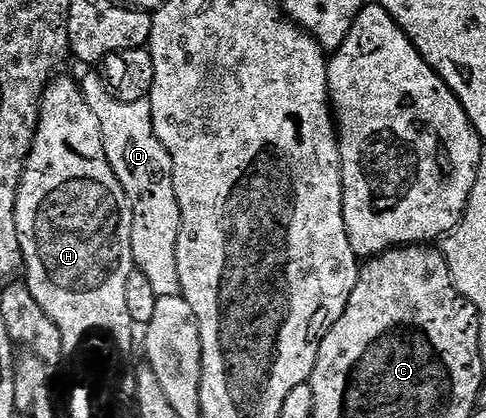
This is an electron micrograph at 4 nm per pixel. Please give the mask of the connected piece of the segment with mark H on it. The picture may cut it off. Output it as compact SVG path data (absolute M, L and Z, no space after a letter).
M53 78L44 90L38 129L18 189L18 205L16 206L18 241L22 241L23 270L26 275L28 271L26 282L30 293L34 293L34 301L38 301L38 305L42 305L42 309L46 309L46 317L50 317L50 321L54 321L58 325L62 339L72 339L72 343L77 343L76 335L80 335L80 331L84 331L84 327L112 327L112 331L116 331L116 335L128 335L128 321L131 317L130 309L126 309L126 277L130 277L130 273L134 270L132 261L132 203L122 189L122 185L106 157L106 149L102 141L102 125L98 125L98 117L94 117L94 109L90 109L90 105L86 105L86 97L82 93L79 82L75 78L73 80L60 78Z

